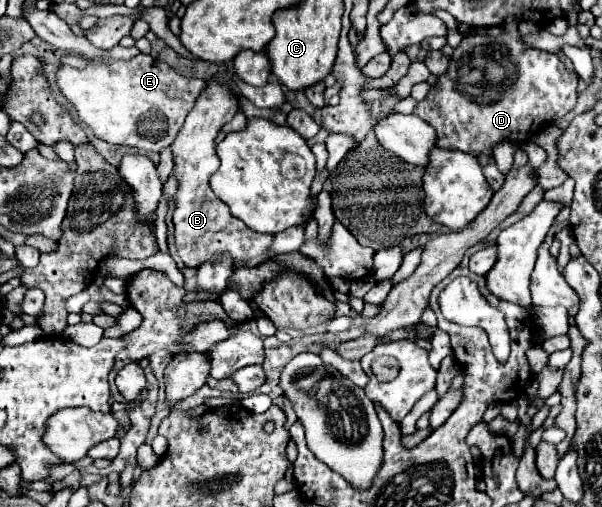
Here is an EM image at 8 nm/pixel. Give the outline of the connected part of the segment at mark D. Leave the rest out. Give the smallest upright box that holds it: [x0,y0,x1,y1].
[415,18,577,156]

